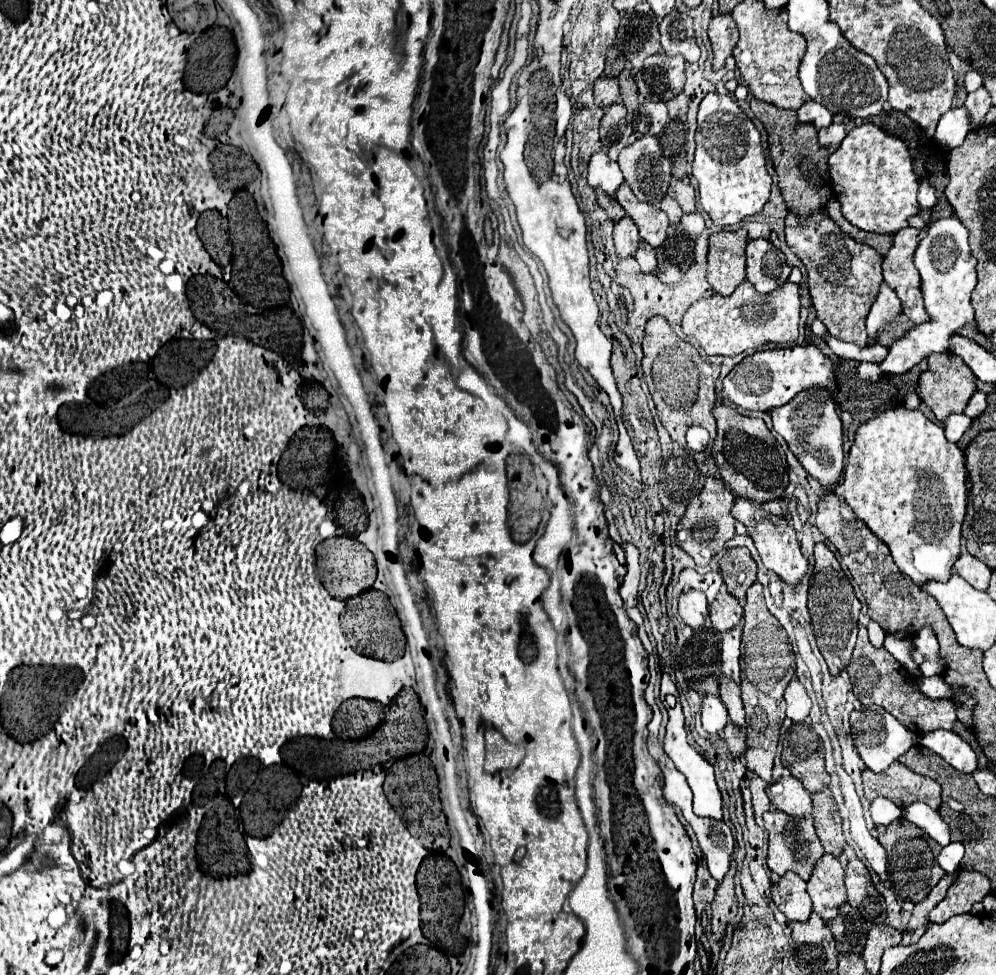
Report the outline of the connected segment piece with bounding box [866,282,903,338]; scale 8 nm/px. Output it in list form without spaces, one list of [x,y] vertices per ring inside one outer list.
[[[883,282],[875,304],[871,306],[866,319],[866,332],[869,338],[879,336],[879,332],[887,330],[899,316],[903,314],[903,302],[897,294]]]

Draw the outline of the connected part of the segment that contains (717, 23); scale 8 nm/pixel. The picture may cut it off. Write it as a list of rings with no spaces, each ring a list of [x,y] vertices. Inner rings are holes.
[[[719,14],[719,16],[711,18],[709,40],[711,40],[711,48],[713,48],[713,70],[721,70],[739,40],[731,14],[729,16]]]

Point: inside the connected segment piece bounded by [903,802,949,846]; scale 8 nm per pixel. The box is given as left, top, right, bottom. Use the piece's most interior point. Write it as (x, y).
(920, 814)

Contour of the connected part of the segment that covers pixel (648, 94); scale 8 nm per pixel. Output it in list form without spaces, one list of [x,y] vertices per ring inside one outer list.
[[[655,54],[651,58],[645,60],[645,66],[641,72],[637,72],[635,76],[635,82],[637,82],[637,88],[639,88],[639,94],[645,98],[645,100],[651,100],[651,102],[669,102],[673,100],[685,86],[685,60],[681,56],[665,56],[665,54]]]

